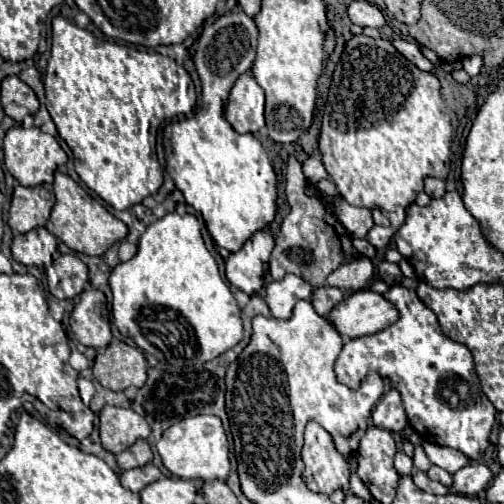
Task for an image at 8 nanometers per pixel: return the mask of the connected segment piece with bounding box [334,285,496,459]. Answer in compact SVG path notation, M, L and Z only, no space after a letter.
M392 285L384 293L384 297L390 303L394 303L394 307L398 309L398 313L400 313L398 321L374 335L350 339L344 343L342 353L338 355L338 359L334 363L334 373L336 373L338 383L342 383L350 389L358 389L368 373L378 373L380 377L388 377L390 387L402 395L402 407L406 411L410 427L422 439L442 445L442 447L458 449L464 455L468 455L470 459L480 459L480 455L490 445L488 437L490 437L492 425L496 421L496 411L494 411L492 403L488 401L488 397L480 389L480 381L478 381L478 375L474 369L472 353L468 351L466 345L454 343L452 339L448 339L440 331L436 315L418 299L414 289L406 289L402 285Z

